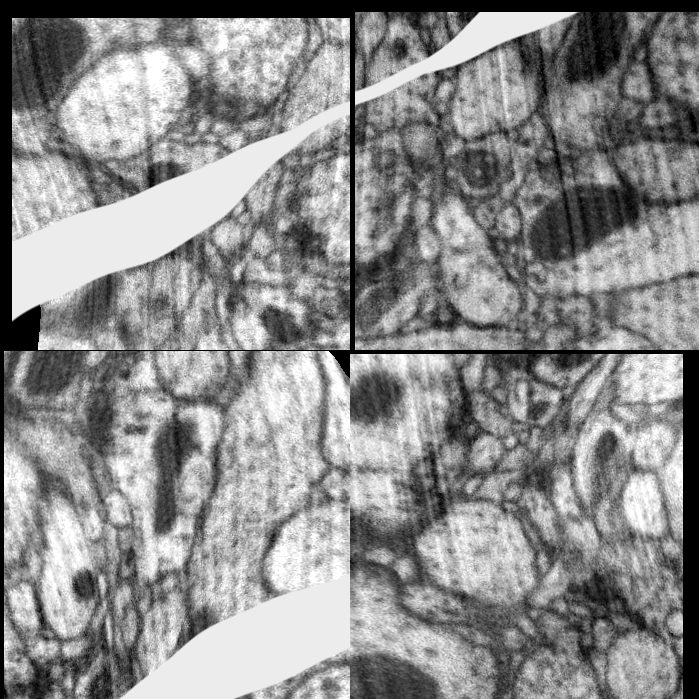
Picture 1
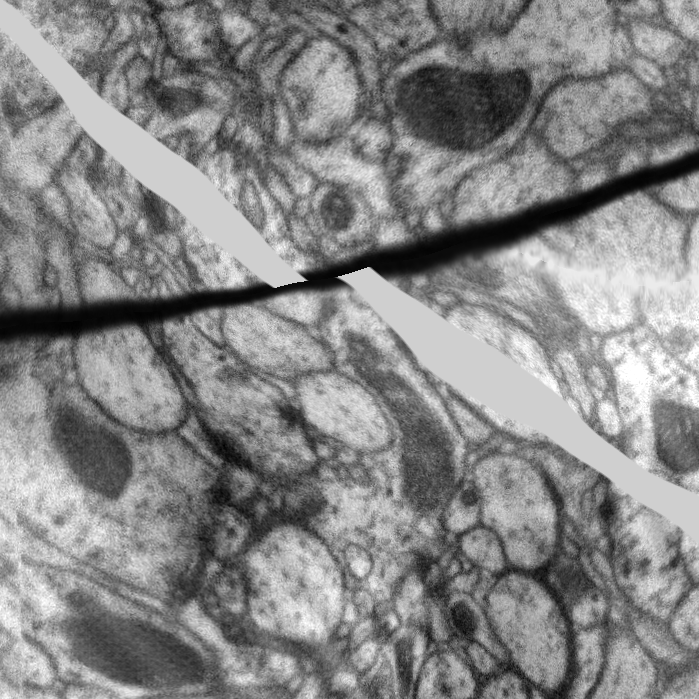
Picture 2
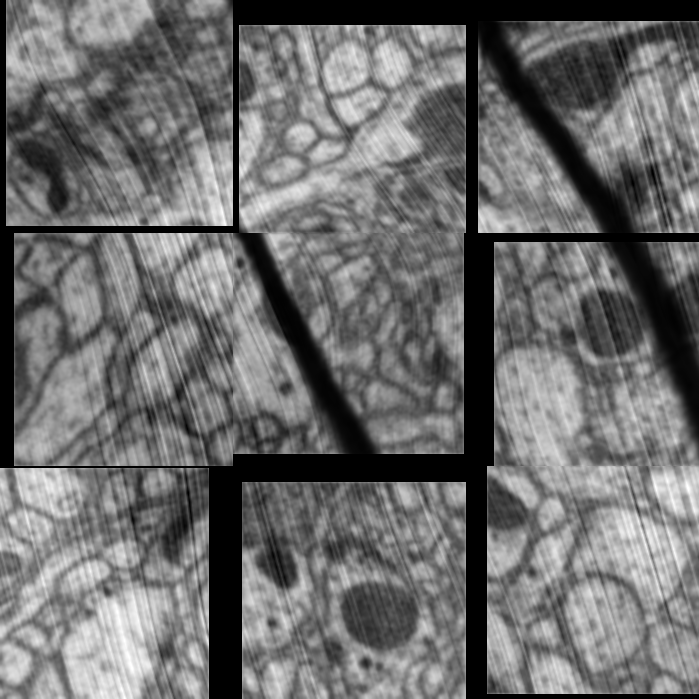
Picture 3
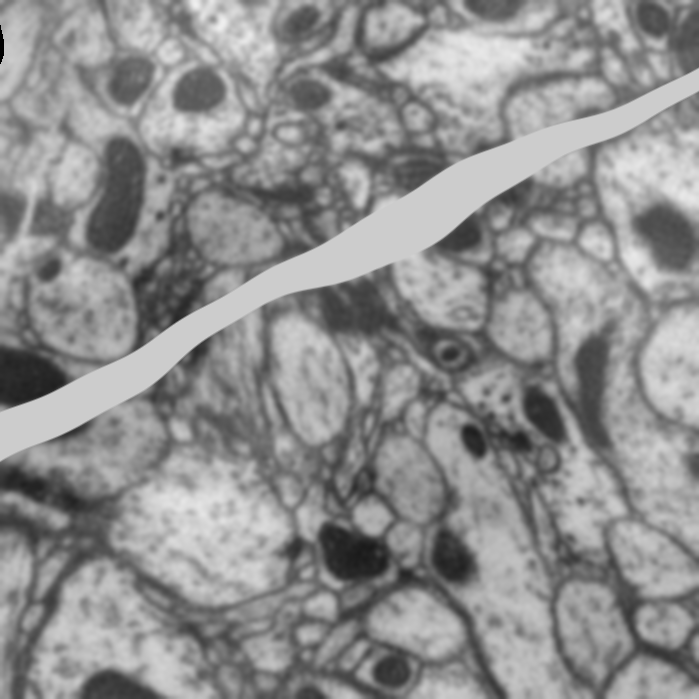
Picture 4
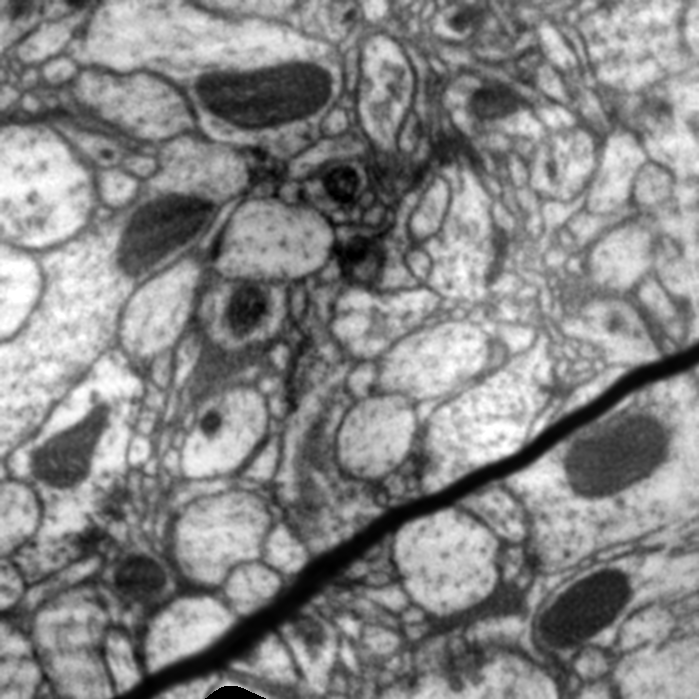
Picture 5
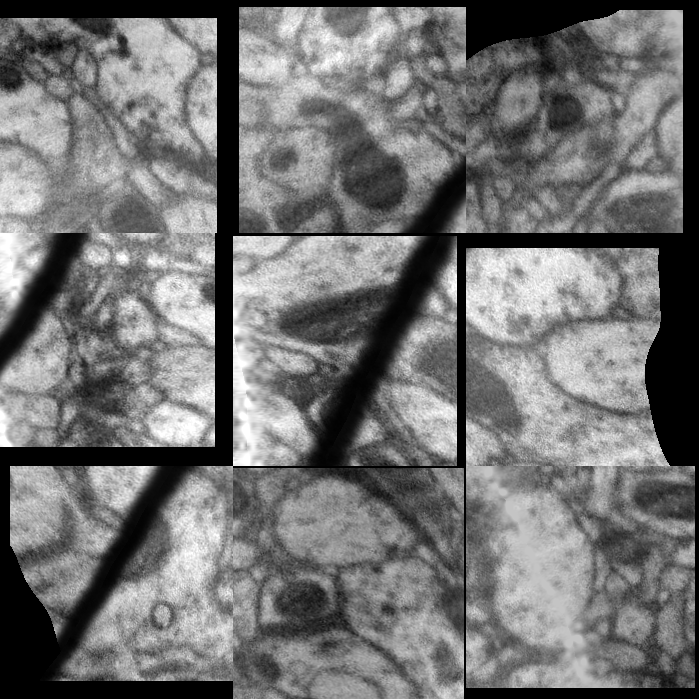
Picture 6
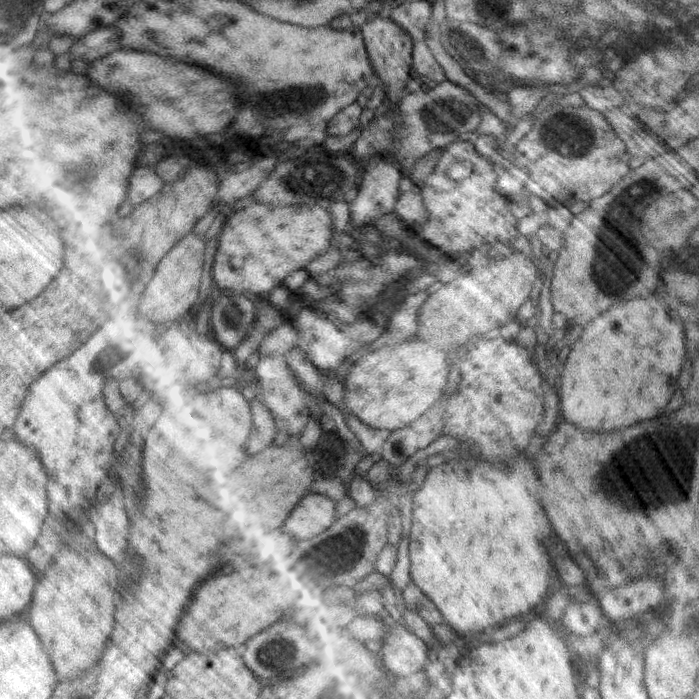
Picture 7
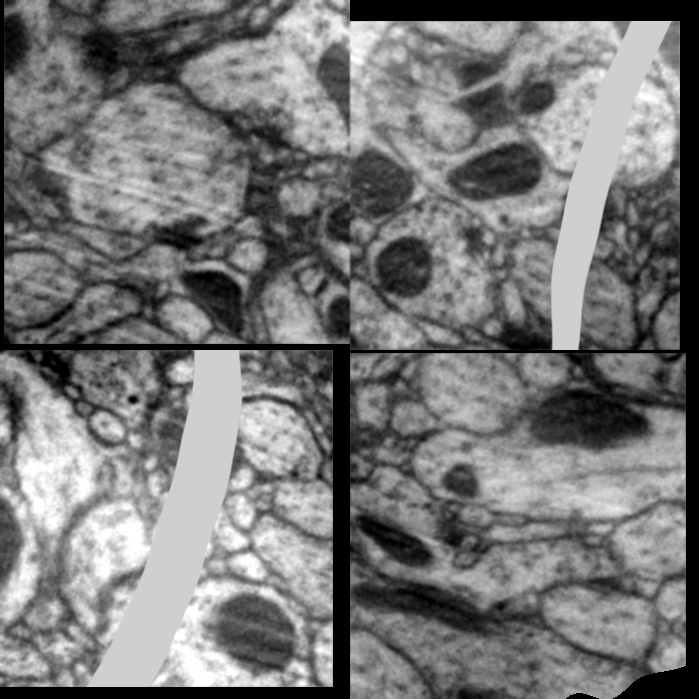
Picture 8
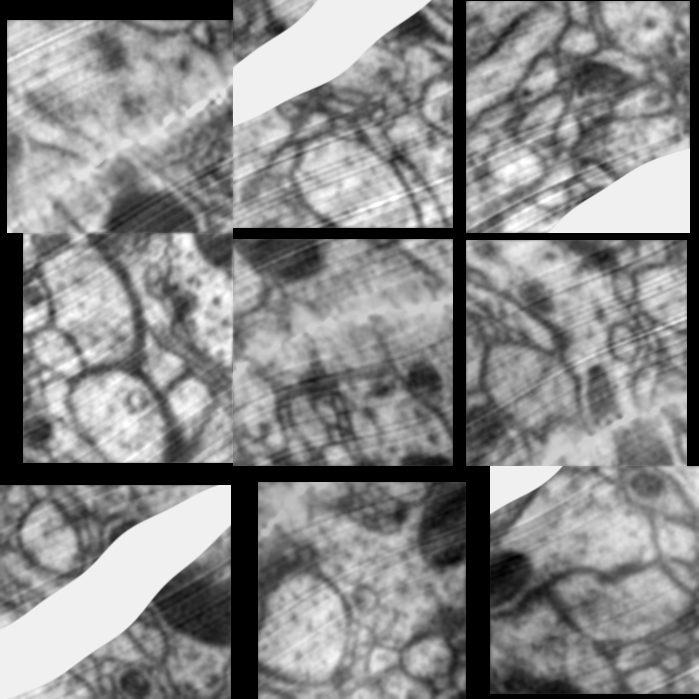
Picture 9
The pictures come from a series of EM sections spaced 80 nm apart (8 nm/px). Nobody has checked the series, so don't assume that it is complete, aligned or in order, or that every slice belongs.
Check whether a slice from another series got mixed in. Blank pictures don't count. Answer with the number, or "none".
3

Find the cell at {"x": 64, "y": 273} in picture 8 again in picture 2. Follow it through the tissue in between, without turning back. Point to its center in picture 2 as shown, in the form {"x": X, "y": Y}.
{"x": 340, "y": 407}

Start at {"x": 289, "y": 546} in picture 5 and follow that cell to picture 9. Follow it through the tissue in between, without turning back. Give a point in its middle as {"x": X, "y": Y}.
{"x": 35, "y": 313}

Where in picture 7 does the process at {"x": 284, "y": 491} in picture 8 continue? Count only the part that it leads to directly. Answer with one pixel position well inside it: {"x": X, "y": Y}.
{"x": 174, "y": 286}

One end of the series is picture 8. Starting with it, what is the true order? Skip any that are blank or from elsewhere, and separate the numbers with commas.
8, 4, 7, 6, 1, 5, 2, 9

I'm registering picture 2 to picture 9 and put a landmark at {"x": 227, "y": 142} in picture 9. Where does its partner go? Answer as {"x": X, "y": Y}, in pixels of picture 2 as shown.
{"x": 239, "y": 575}

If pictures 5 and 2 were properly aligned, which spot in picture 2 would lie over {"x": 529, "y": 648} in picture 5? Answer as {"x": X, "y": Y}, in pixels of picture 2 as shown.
{"x": 204, "y": 683}

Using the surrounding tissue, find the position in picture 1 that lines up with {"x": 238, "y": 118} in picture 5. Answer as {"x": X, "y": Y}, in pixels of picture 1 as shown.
{"x": 591, "y": 186}

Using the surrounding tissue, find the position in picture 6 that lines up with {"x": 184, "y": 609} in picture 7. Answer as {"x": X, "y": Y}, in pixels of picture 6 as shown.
{"x": 367, "y": 500}

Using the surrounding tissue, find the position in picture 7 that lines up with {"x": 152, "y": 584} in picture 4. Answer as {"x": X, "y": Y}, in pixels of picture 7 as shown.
{"x": 506, "y": 619}

